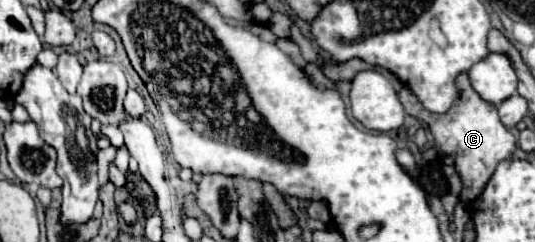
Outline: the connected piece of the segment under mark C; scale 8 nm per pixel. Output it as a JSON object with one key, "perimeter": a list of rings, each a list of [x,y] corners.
{"perimeter":[[[460,72],[460,76],[456,78],[456,86],[460,90],[458,100],[444,114],[428,112],[420,104],[420,100],[410,92],[410,88],[406,88],[406,86],[402,86],[402,90],[400,90],[400,100],[404,104],[406,114],[410,114],[410,116],[414,116],[414,118],[418,118],[418,120],[428,124],[428,128],[430,128],[430,132],[434,136],[438,152],[442,156],[452,156],[454,158],[456,172],[458,172],[458,176],[462,180],[460,200],[462,202],[470,202],[470,200],[480,196],[480,192],[484,190],[486,182],[494,174],[498,162],[502,162],[502,160],[512,156],[512,152],[516,150],[516,138],[500,122],[496,106],[488,104],[486,100],[482,100],[474,92],[474,88],[472,88],[472,84],[468,80],[468,72]]]}

